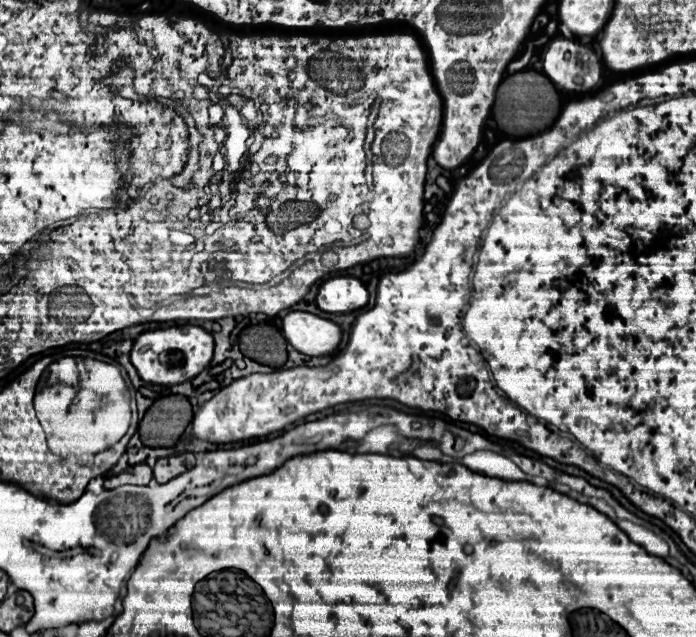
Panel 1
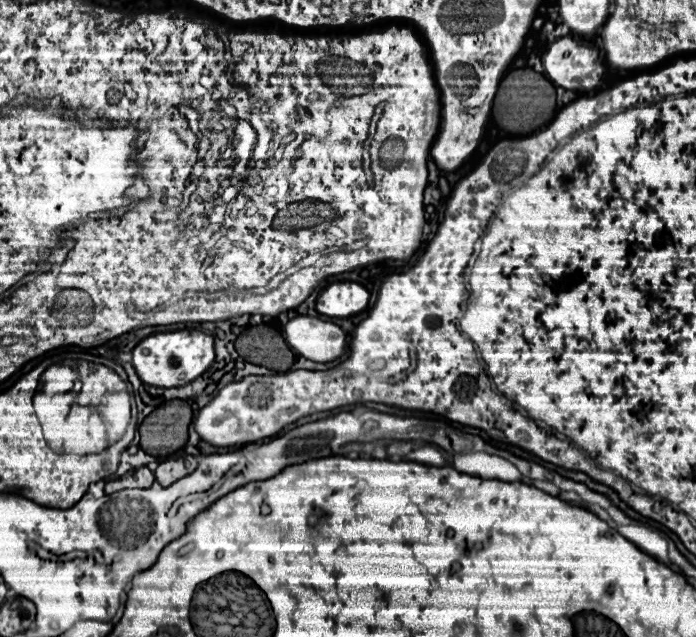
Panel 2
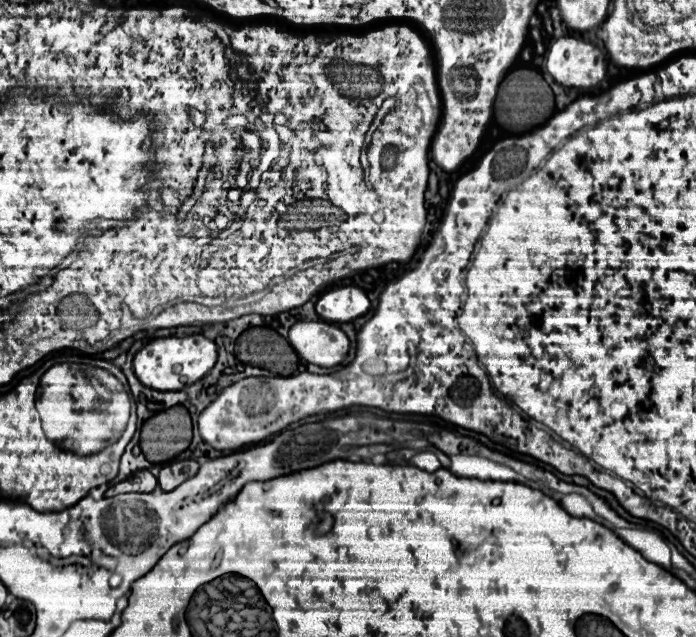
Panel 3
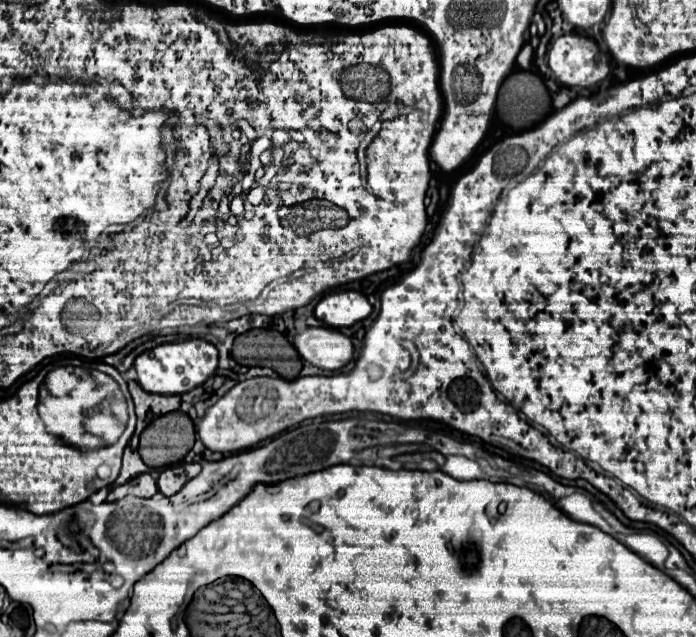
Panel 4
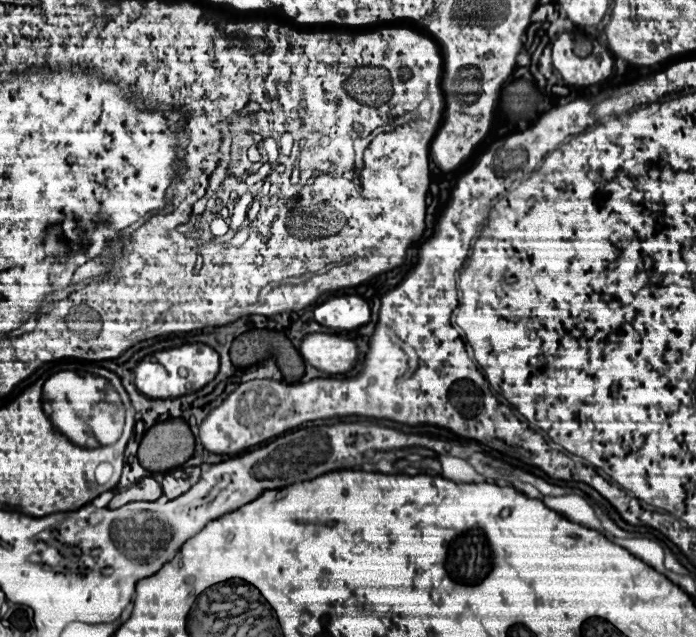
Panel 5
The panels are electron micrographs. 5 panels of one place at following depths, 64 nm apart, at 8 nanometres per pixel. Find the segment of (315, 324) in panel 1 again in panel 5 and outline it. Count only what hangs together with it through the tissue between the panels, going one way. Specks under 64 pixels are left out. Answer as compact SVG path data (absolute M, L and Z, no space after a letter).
M306 334L300 342L302 358L328 374L344 374L358 360L358 348L352 340L336 334Z

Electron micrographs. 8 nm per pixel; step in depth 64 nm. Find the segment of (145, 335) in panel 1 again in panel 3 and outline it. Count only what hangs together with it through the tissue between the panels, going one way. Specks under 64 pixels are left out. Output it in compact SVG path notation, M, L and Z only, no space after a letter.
M192 334L192 336L168 336L168 338L156 338L150 340L140 352L134 356L134 372L138 380L154 390L182 390L200 378L204 378L212 366L216 364L216 344L214 340L204 338L202 334Z

